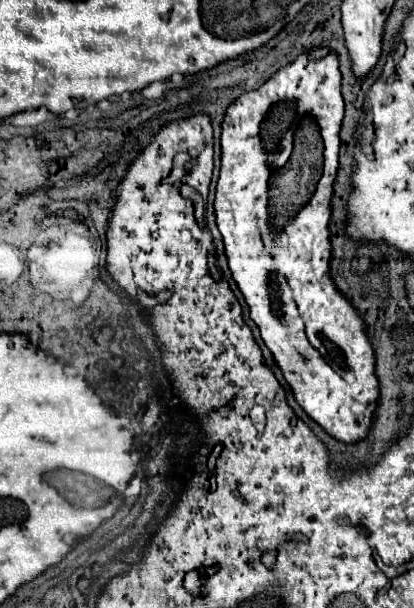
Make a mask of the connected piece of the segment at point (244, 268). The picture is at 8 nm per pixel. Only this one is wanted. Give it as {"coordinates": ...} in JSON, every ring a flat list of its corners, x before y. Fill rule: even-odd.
{"coordinates":[[314,48,302,56,298,56,292,64,280,68,266,84,258,90,250,90,242,94,234,104,228,106,222,122,222,168,220,180,216,188,216,224,224,238,224,252,228,258,228,268,232,272,234,282,238,284,240,292,244,294,250,306,250,318,260,328,260,336,268,350,272,352,278,368,284,374,284,380,290,384,296,402,302,410,332,438,344,444,356,444,364,440,372,428,372,418,378,404,378,376,374,376,374,348,366,336,366,324,362,324,362,316,350,304,342,292,336,290,336,284,330,276,330,214,332,214,332,192,334,192,334,178,338,172,338,148,340,148,340,122,344,118,344,100,340,92,340,70,338,70,338,56,332,54,328,48],[280,100,294,100,298,104,298,118,312,116,316,124,322,128,322,140,326,144,326,158,324,158,324,174,318,182,316,194,312,200,302,208,294,220,284,228,284,232,274,232,272,222,266,218,266,174,270,168,282,168,290,158,293,150,294,132,288,130,282,142,276,146,274,152,266,152,260,140,260,124,270,110,272,104],[280,282,280,316,272,312,272,284],[322,338,328,338,334,346,342,352,342,362,346,368,340,366,336,358,330,356]]}

